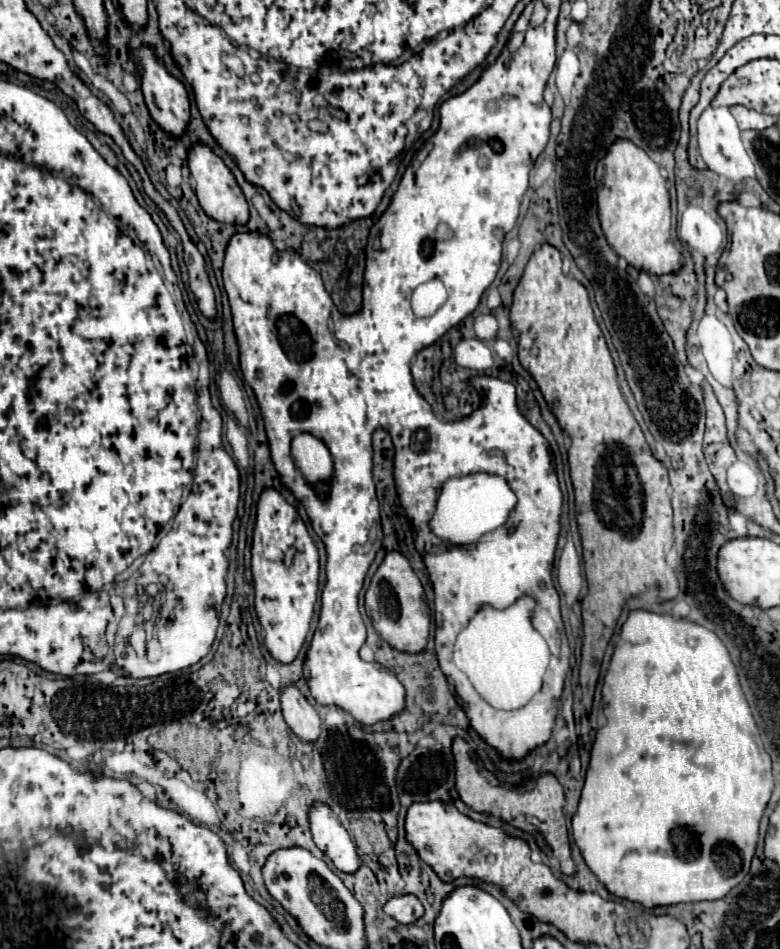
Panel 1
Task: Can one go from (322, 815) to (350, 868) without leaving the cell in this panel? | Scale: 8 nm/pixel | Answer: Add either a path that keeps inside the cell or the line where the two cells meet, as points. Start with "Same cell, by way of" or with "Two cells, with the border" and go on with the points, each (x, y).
Same cell, by way of (340, 841)

